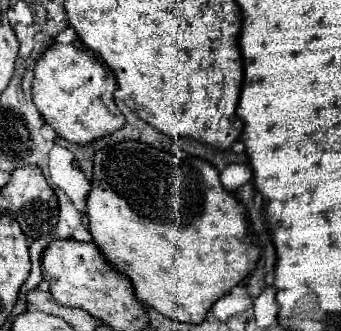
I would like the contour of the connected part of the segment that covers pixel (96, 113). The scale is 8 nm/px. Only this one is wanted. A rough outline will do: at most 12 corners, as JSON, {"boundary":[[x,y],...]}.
{"boundary":[[80,40],[52,42],[32,100],[64,140],[126,124],[110,70]]}

